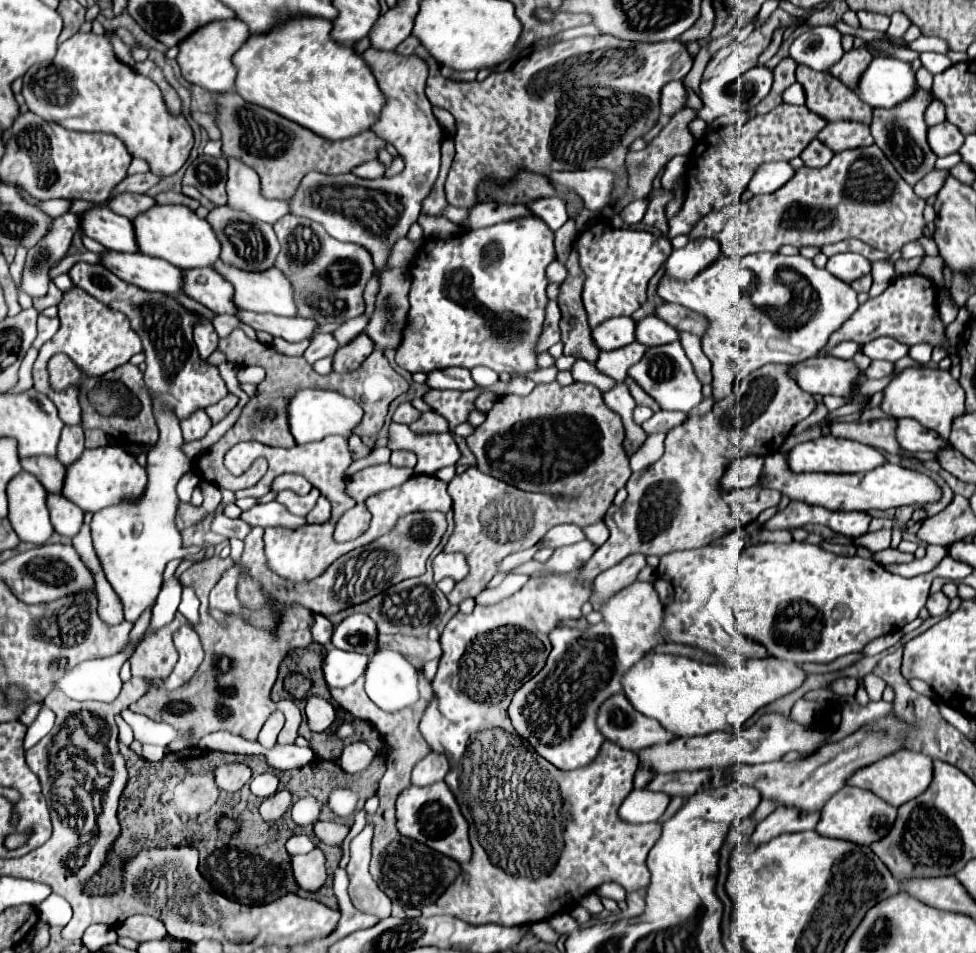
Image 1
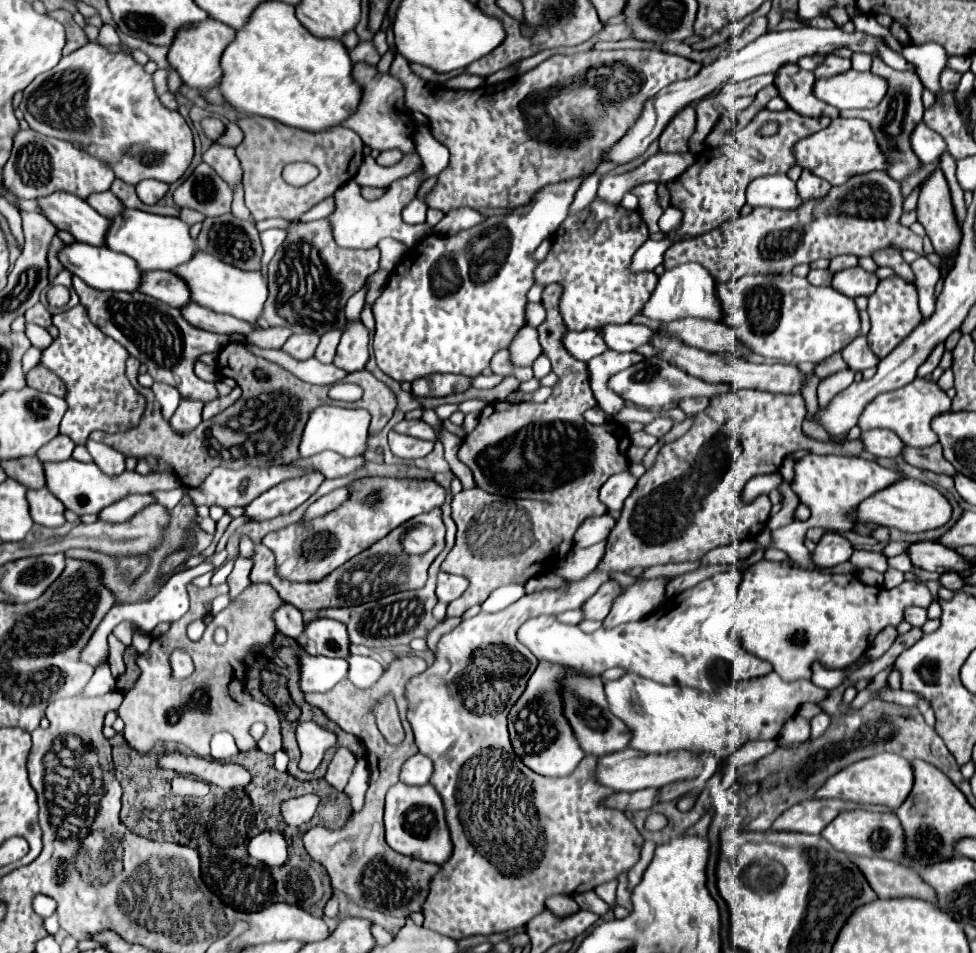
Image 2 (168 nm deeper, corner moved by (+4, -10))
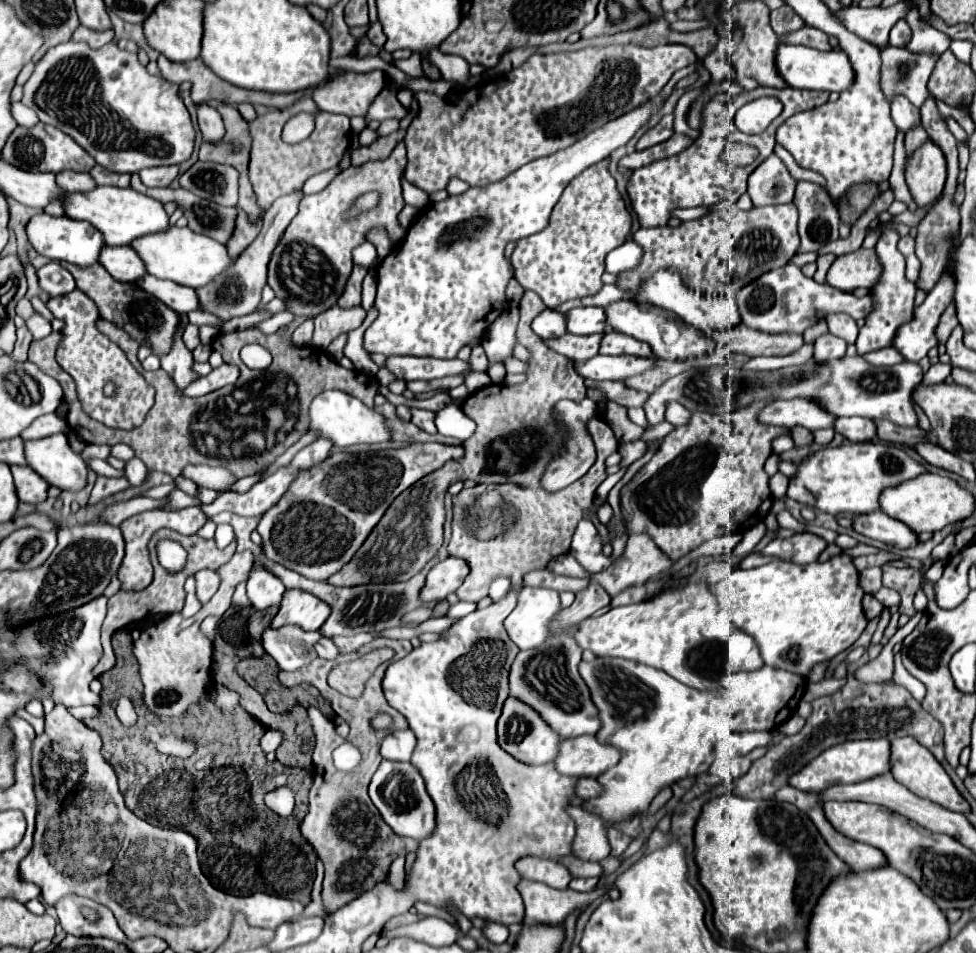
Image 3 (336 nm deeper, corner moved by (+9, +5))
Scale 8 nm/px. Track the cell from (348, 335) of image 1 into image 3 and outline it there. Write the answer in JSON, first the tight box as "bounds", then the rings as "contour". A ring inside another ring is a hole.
{"bounds":[361,269,377,309],"contour":[[[369,269],[369,273],[365,275],[363,279],[363,285],[361,285],[361,299],[363,299],[363,307],[369,309],[375,301],[375,291],[377,291],[377,279],[375,279],[375,271]]]}

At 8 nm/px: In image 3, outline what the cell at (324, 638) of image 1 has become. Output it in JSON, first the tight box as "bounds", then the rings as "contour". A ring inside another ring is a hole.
{"bounds":[247,567,285,609],"contour":[[[253,567],[247,579],[247,597],[255,609],[267,609],[269,605],[279,605],[285,585],[267,569]]]}

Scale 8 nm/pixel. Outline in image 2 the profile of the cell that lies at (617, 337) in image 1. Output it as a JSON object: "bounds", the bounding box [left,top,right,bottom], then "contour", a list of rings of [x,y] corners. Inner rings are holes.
{"bounds":[564,330,608,362],"contour":[[[600,330],[568,332],[568,336],[564,336],[564,346],[568,348],[568,352],[572,352],[574,358],[578,358],[582,362],[588,362],[594,356],[600,356],[608,350]]]}

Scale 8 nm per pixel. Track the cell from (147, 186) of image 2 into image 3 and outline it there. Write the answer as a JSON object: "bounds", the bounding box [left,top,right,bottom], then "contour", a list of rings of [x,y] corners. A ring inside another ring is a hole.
{"bounds":[139,167,179,187],"contour":[[[179,167],[143,169],[139,175],[147,187],[169,187],[173,183],[173,179],[177,179],[177,175],[179,175]]]}

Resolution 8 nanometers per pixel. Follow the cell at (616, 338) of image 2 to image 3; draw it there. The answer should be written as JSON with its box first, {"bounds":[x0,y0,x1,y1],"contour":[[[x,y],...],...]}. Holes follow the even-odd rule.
{"bounds":[565,307,607,335],"contour":[[[575,307],[565,313],[567,333],[573,335],[591,335],[591,333],[605,333],[607,321],[603,317],[603,309],[599,307]]]}

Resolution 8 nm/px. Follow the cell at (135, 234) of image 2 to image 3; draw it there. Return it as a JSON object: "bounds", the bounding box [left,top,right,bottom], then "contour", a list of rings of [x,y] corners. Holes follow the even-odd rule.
{"bounds":[63,187,169,245],"contour":[[[95,187],[89,193],[67,193],[63,195],[63,209],[65,215],[71,219],[89,221],[103,235],[107,245],[129,245],[137,237],[169,227],[169,217],[163,205],[133,189]]]}

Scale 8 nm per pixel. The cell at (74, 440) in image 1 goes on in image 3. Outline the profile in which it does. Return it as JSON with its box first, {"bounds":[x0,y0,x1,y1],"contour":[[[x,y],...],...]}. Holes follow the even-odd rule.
{"bounds":[21,415,67,439],"contour":[[[43,415],[43,417],[37,417],[27,429],[23,429],[21,433],[21,439],[43,439],[43,437],[49,437],[49,435],[55,435],[59,431],[63,431],[67,427],[67,423],[63,419],[59,419],[57,415]]]}

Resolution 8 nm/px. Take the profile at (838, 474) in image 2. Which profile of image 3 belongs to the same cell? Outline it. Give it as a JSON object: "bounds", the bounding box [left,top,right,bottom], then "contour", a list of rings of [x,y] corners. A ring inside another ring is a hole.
{"bounds":[787,443,927,515],"contour":[[[847,443],[829,447],[807,461],[799,463],[797,475],[789,483],[787,495],[799,503],[821,509],[831,515],[851,513],[863,515],[879,509],[879,495],[887,487],[897,487],[903,481],[923,475],[927,469],[923,463],[909,457],[903,449],[887,443]]]}

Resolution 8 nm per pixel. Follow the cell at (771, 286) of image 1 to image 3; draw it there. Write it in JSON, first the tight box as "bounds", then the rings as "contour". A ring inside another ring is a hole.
{"bounds":[737,263,873,333],"contour":[[[787,263],[783,269],[773,269],[765,273],[751,285],[743,287],[737,293],[739,313],[745,325],[751,329],[763,329],[765,333],[803,333],[809,325],[813,325],[819,317],[827,313],[847,313],[853,319],[865,319],[873,311],[873,297],[867,293],[865,297],[855,297],[853,293],[843,293],[831,285],[819,285],[813,279],[805,277],[801,269],[793,263]]]}

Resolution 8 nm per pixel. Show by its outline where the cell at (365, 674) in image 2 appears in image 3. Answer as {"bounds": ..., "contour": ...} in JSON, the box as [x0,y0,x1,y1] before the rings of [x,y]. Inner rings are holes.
{"bounds":[315,637,339,659],"contour":[[[321,637],[321,639],[317,641],[315,651],[317,651],[317,655],[323,657],[323,659],[335,659],[335,657],[339,657],[339,649],[337,649],[335,643],[333,643],[331,639],[327,639],[327,637]]]}

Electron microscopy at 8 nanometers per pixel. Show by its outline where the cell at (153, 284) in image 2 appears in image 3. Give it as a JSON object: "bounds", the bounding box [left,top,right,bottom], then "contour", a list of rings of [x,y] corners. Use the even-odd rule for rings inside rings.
{"bounds":[99,245,145,281],"contour":[[[103,245],[99,253],[99,265],[107,269],[107,273],[117,281],[135,281],[145,275],[143,263],[131,247],[109,247]]]}

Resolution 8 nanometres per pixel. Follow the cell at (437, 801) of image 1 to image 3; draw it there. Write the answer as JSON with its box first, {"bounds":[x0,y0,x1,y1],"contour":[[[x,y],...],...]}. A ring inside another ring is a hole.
{"bounds":[369,761,435,841],"contour":[[[383,761],[371,777],[369,797],[379,809],[385,823],[403,837],[413,837],[417,841],[429,837],[435,829],[435,805],[429,793],[425,791],[423,777],[411,763],[401,761]]]}

